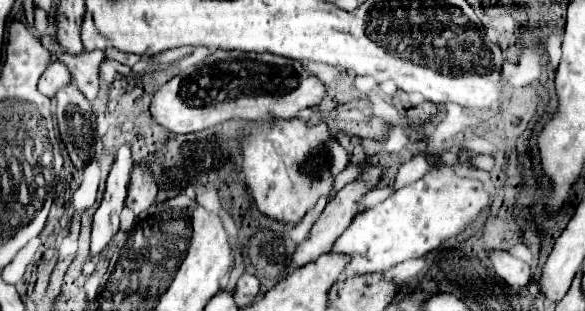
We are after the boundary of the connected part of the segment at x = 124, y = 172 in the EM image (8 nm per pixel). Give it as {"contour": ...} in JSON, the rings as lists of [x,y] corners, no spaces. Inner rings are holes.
{"contour":[[[121,146],[117,150],[115,166],[107,178],[105,196],[93,216],[93,230],[91,230],[91,256],[101,254],[101,250],[111,242],[111,238],[119,232],[120,214],[127,198],[129,174],[133,168],[129,146]]]}

